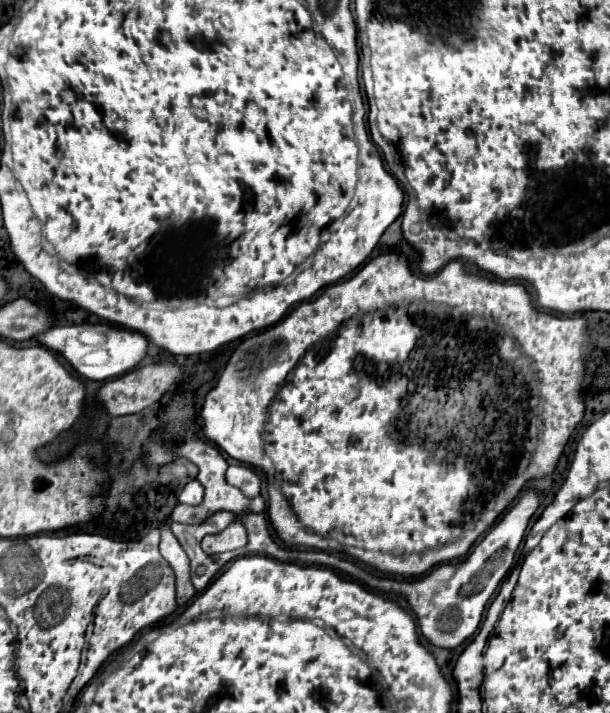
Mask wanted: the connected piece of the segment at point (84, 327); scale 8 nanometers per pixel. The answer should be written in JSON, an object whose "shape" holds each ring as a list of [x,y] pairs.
{"shape":[[[80,324],[80,326],[54,326],[48,332],[36,334],[34,340],[58,354],[62,354],[72,368],[88,380],[108,380],[108,378],[118,378],[130,370],[144,358],[148,340],[140,336],[138,332],[130,332],[124,328],[116,326],[106,326],[106,324]]]}

